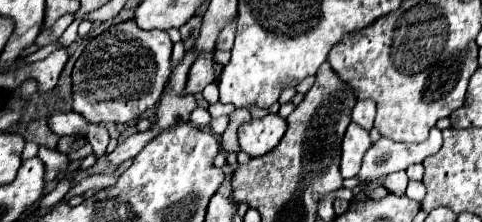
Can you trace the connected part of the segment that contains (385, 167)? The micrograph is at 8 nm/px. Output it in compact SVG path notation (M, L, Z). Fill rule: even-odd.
M434 127L428 139L422 143L396 143L392 139L380 137L376 143L372 143L368 153L364 155L358 177L360 181L366 181L394 171L402 171L410 165L422 163L428 155L436 153L440 147L442 147L442 133L438 127Z

